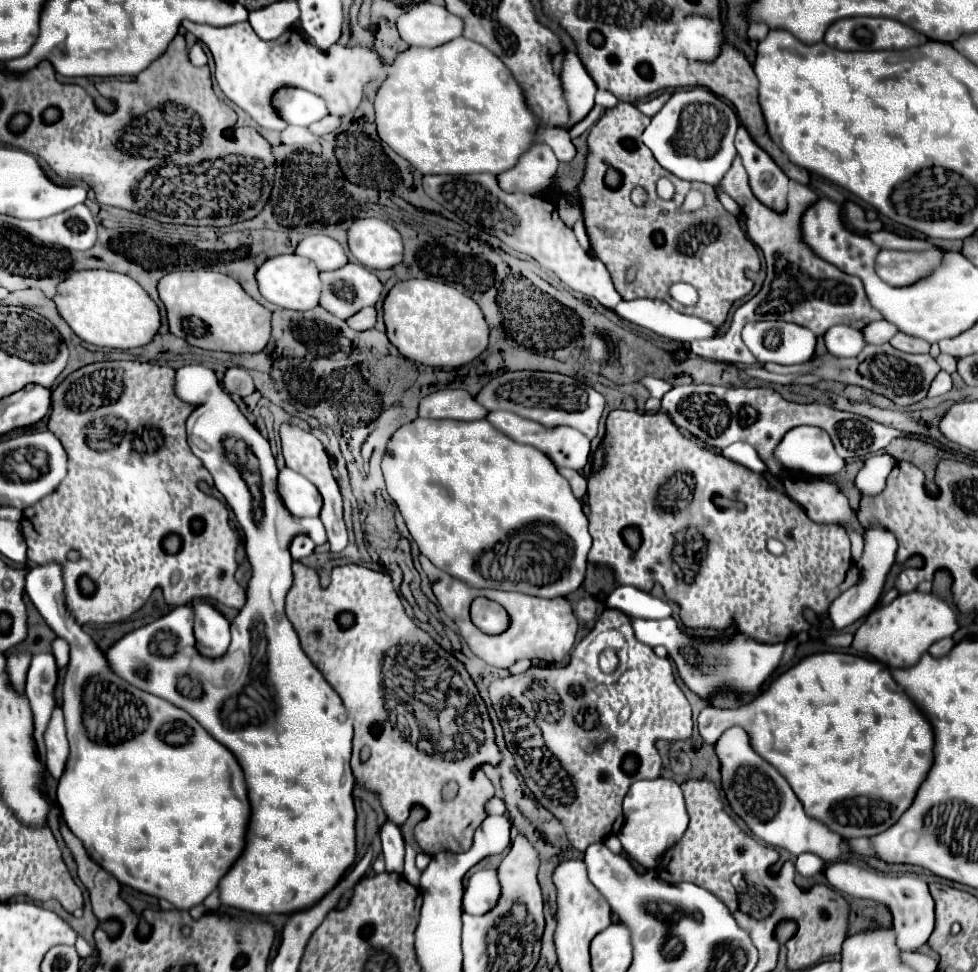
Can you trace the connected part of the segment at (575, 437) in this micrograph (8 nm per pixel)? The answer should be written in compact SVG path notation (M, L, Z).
M507 410L489 412L487 420L489 420L497 430L501 430L503 434L507 434L511 440L521 442L521 444L531 444L531 446L539 448L541 452L549 454L549 458L553 460L553 464L557 464L559 468L573 468L573 470L581 472L581 470L587 466L587 462L589 462L589 452L591 452L589 440L587 440L581 432L577 432L577 430L573 430L573 428L569 428L569 426L545 428L545 426L533 422L533 420L521 418L521 416L513 414L513 412L507 412Z

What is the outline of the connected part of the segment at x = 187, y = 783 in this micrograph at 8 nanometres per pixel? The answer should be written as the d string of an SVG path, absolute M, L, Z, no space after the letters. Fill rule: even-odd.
M47 562L45 566L35 566L27 574L27 588L25 588L27 596L31 598L31 602L39 610L39 614L45 618L45 622L55 630L55 634L59 638L65 638L69 642L69 648L71 648L71 660L69 660L69 670L67 670L65 684L63 684L63 706L61 706L63 714L65 714L71 754L69 754L69 760L67 760L67 768L65 768L65 772L59 780L59 786L57 786L57 802L63 810L67 826L83 842L89 856L101 868L111 872L121 884L127 884L127 886L131 886L131 888L135 888L143 894L149 894L149 896L169 900L179 910L189 910L189 908L201 904L217 888L219 880L227 874L231 864L241 856L241 852L245 848L245 834L247 834L247 824L249 824L249 816L251 816L251 804L249 804L249 796L247 796L247 790L245 790L243 768L239 766L233 752L229 752L223 744L219 744L191 714L187 714L185 710L165 702L163 698L157 698L153 694L147 694L147 692L127 684L125 680L121 680L119 676L115 676L109 670L109 664L107 664L103 652L97 648L93 638L81 630L81 626L75 622L75 618L67 610L63 586L65 586L63 584L63 566L59 562Z

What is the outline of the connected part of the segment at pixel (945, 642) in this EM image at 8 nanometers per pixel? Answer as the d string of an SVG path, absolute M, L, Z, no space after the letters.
M943 638L943 640L939 640L939 642L935 642L929 650L927 650L927 654L931 654L933 658L941 658L941 656L945 656L951 648L953 648L953 640L951 638Z

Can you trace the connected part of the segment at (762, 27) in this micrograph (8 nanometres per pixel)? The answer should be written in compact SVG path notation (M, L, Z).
M751 22L751 24L749 24L747 36L749 36L751 40L763 40L767 34L769 34L769 26L767 26L765 22Z

